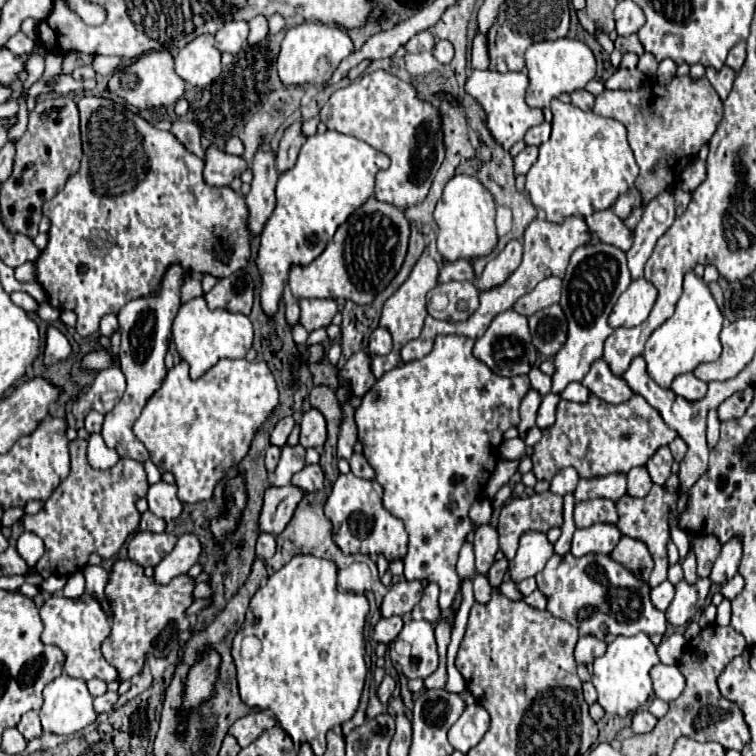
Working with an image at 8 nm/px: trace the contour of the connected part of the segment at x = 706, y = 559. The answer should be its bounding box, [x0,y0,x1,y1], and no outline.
[693,536,721,578]

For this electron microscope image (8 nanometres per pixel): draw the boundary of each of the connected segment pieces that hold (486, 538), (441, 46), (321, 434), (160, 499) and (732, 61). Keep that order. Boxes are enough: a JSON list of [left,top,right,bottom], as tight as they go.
[[473,524,499,578],[433,40,453,64],[299,408,327,448],[147,480,183,520],[725,42,745,72]]

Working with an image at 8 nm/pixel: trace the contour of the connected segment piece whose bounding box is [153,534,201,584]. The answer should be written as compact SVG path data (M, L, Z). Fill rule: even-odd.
M183 534L173 552L169 552L157 566L155 566L155 580L159 584L169 584L175 576L187 574L189 568L199 560L201 544L195 534Z

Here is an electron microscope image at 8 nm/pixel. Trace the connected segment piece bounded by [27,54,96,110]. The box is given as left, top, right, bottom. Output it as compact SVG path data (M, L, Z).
M49 54L45 58L45 74L43 78L39 78L31 88L29 88L29 110L33 110L35 106L35 98L41 92L50 92L53 94L67 95L76 90L92 90L96 86L94 79L89 80L73 80L71 75L61 74L61 65L63 56L57 54Z

